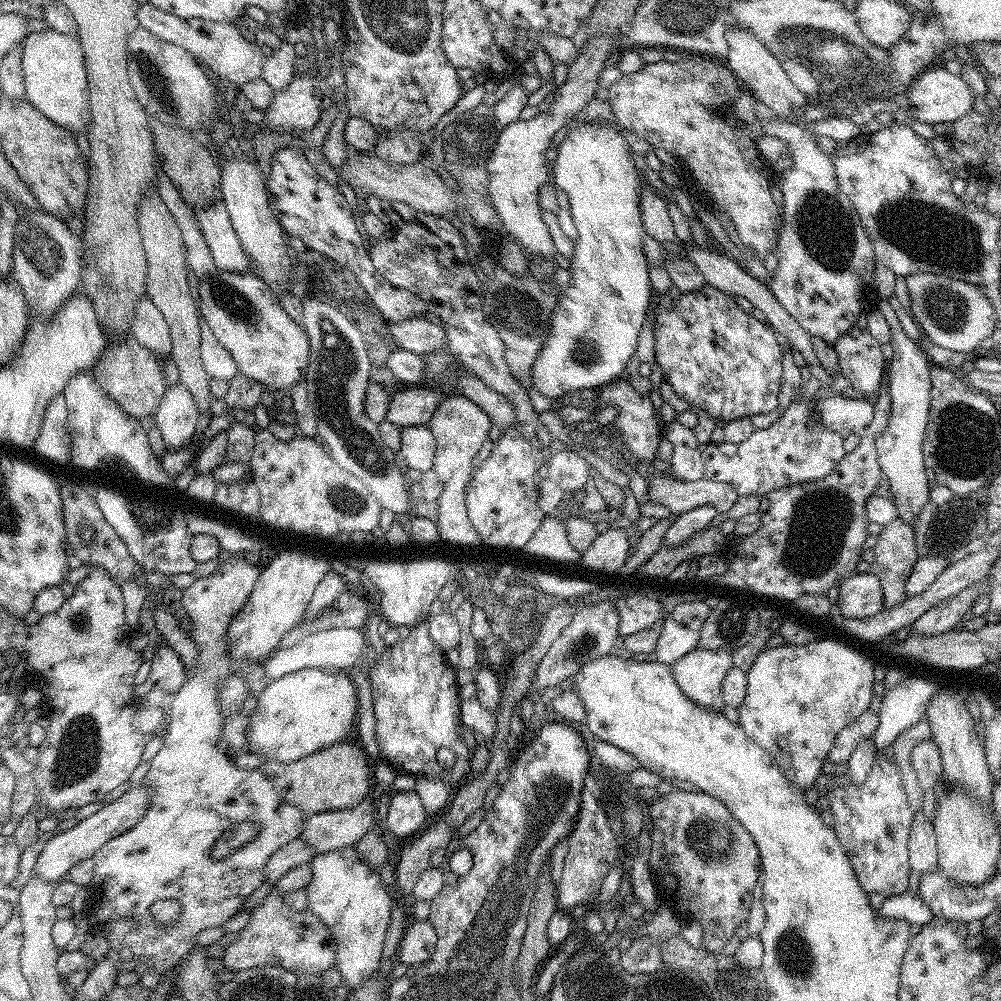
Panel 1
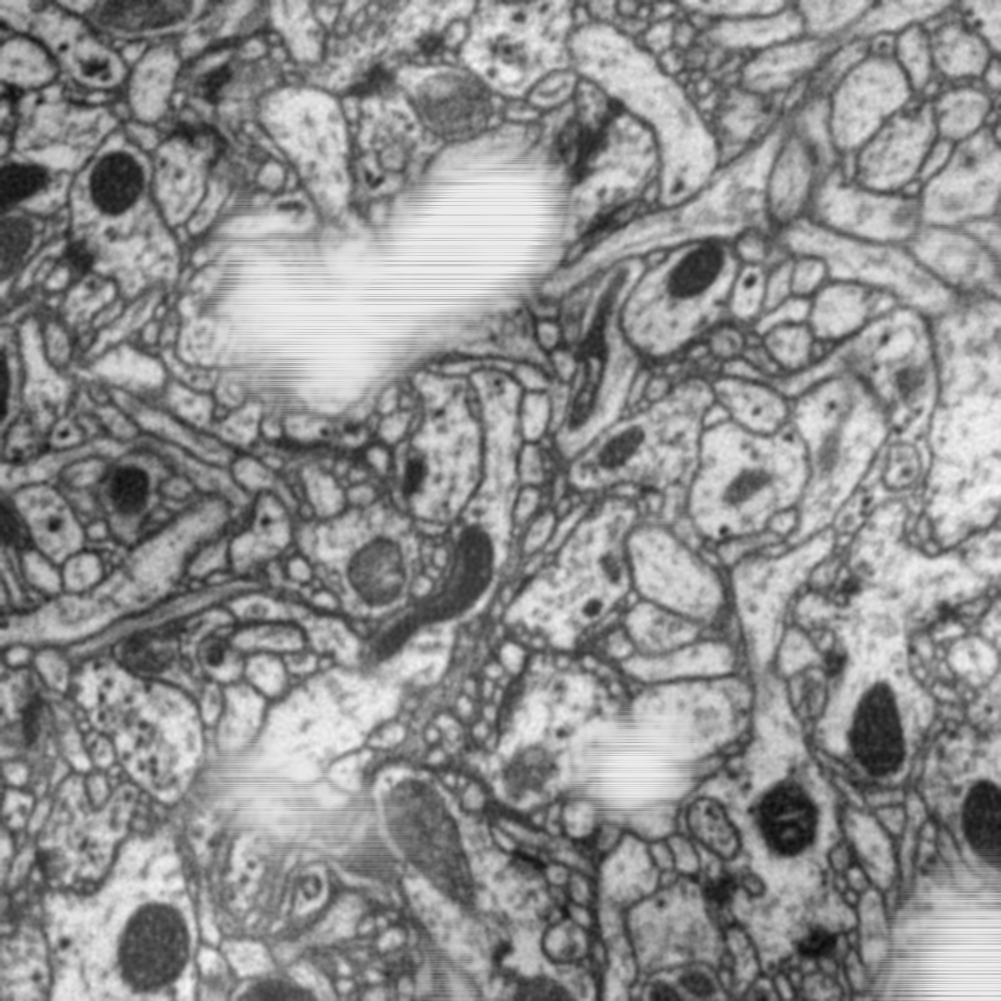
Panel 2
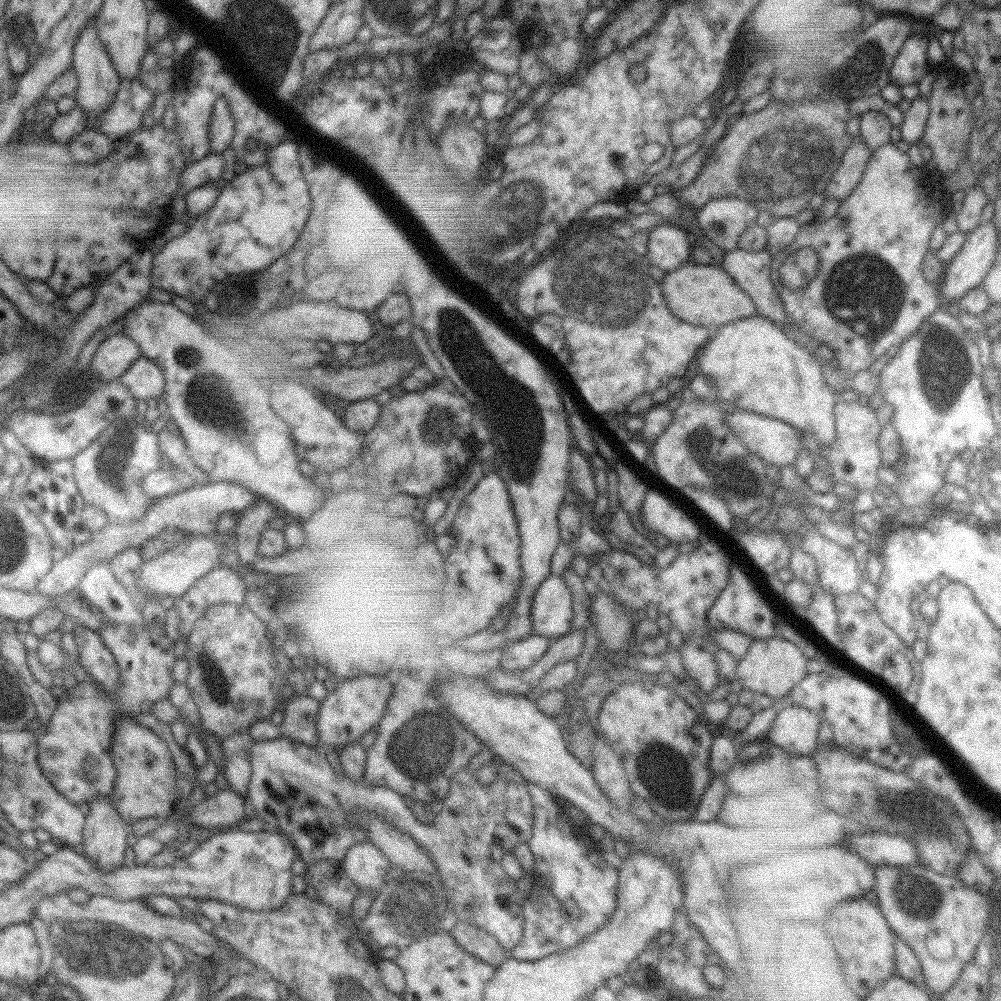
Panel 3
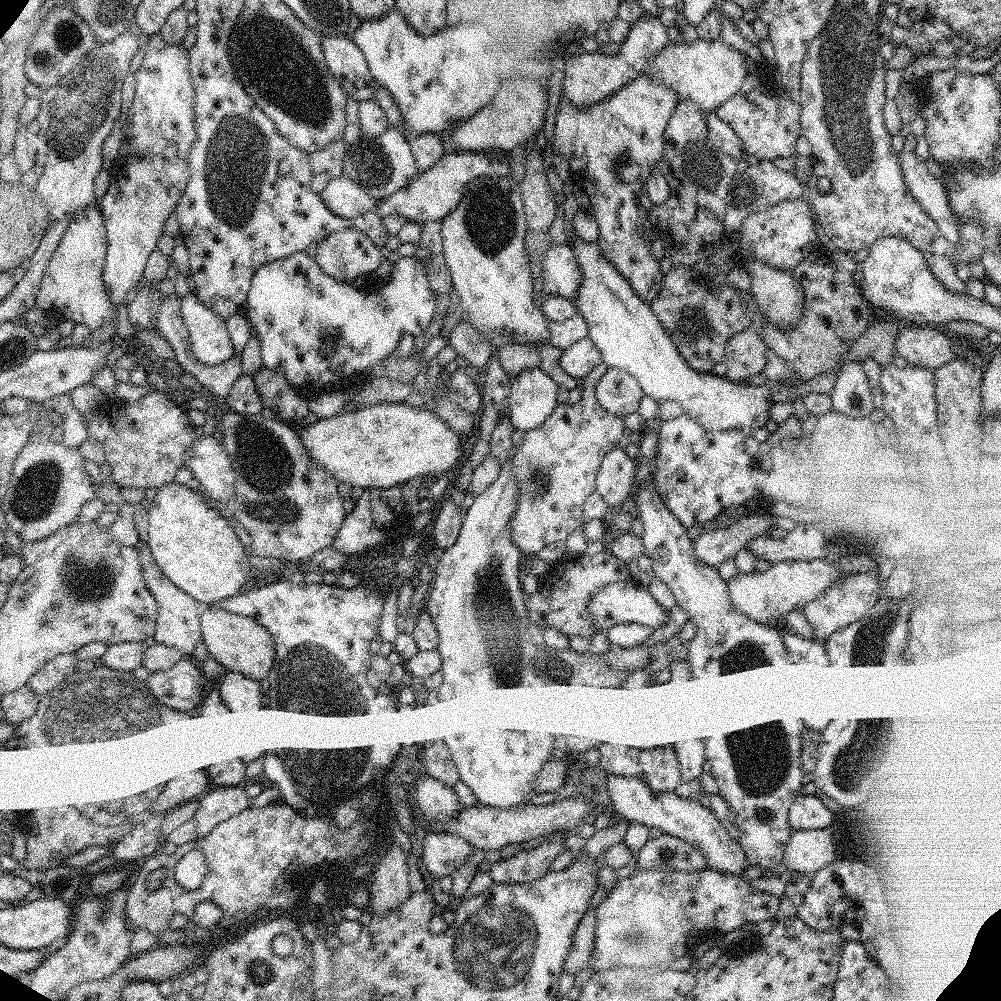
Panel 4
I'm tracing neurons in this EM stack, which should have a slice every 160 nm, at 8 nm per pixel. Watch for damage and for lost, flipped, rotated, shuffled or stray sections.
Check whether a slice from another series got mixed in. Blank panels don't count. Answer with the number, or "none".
none

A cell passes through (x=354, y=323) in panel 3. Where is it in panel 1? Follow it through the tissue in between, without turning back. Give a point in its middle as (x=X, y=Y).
(x=637, y=613)

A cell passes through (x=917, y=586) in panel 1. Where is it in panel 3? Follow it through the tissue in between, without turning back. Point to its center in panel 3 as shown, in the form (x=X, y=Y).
(x=114, y=356)

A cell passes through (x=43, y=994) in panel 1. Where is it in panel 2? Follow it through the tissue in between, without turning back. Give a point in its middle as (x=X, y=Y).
(x=874, y=934)

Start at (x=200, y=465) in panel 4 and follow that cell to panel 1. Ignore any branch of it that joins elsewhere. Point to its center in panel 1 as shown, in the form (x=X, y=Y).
(x=343, y=647)

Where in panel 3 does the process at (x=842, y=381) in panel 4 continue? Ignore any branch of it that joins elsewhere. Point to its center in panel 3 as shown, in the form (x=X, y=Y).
(x=238, y=769)

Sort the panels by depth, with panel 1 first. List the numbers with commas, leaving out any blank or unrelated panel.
1, 2, 3, 4

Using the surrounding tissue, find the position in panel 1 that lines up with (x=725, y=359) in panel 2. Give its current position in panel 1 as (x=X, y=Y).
(x=238, y=417)

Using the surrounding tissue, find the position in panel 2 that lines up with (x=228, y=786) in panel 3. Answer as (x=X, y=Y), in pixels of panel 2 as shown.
(x=254, y=189)

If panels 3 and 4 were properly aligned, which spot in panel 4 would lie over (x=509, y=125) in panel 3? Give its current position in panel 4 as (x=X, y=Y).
(x=344, y=914)

